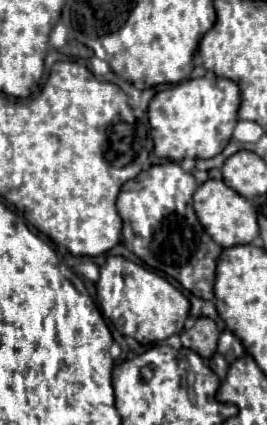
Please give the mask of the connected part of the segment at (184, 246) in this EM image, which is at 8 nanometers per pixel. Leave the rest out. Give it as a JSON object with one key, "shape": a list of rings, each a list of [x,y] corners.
{"shape":[[[168,161],[162,165],[152,165],[148,171],[142,171],[136,179],[122,185],[118,195],[118,213],[124,221],[122,229],[122,243],[140,257],[146,265],[150,265],[156,271],[162,271],[176,279],[186,291],[200,299],[214,299],[214,271],[216,271],[216,259],[222,253],[222,247],[212,241],[212,237],[204,231],[202,223],[198,221],[194,207],[192,207],[192,195],[196,191],[198,183],[192,173],[184,171],[178,163]]]}

